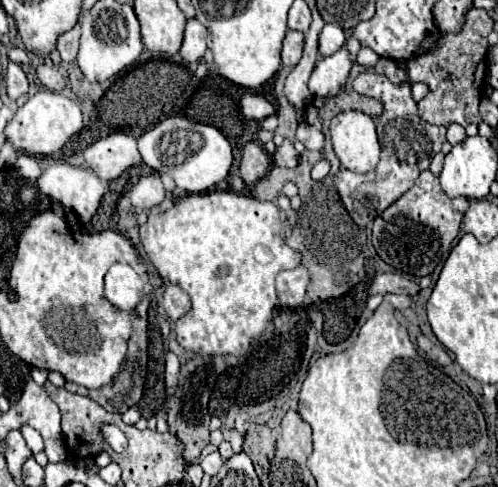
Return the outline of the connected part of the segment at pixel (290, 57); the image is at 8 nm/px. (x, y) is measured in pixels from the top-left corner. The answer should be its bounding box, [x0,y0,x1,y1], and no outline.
[282,30,304,68]

